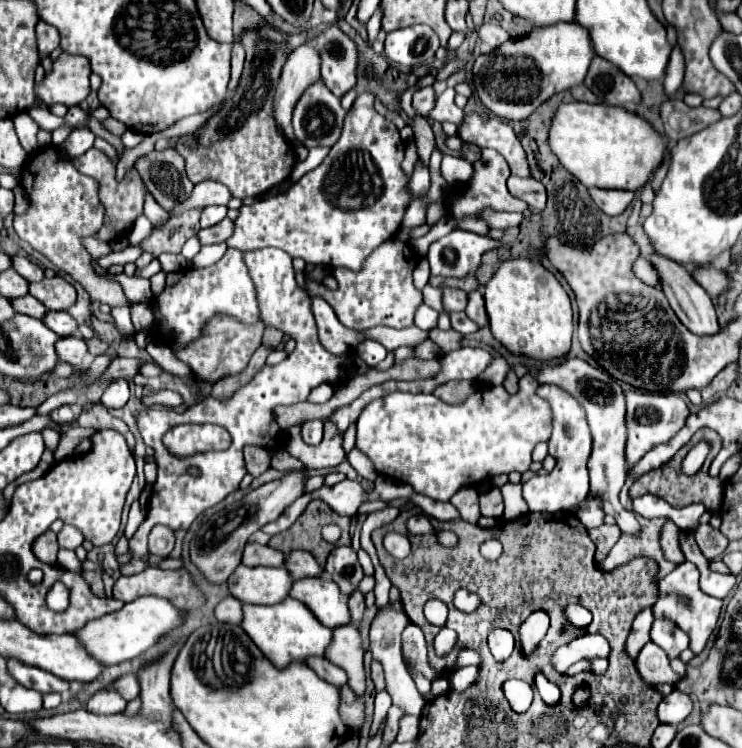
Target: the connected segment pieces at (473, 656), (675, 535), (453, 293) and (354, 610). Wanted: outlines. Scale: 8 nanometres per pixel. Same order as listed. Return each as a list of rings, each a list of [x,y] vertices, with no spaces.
[[[461,650],[459,658],[457,658],[457,664],[453,666],[453,670],[459,670],[465,664],[479,664],[479,662],[481,662],[479,652],[475,652],[475,650]]]
[[[665,520],[663,528],[661,528],[659,544],[661,544],[661,550],[663,550],[663,554],[669,562],[681,564],[685,560],[683,552],[681,552],[681,546],[679,546],[679,528],[671,520]]]
[[[443,286],[443,308],[447,314],[451,312],[461,312],[467,306],[467,294],[459,288],[451,288],[451,286]]]
[[[355,590],[355,592],[349,596],[349,610],[351,610],[353,622],[359,622],[361,616],[363,616],[363,610],[365,610],[365,598],[363,598],[361,590]]]

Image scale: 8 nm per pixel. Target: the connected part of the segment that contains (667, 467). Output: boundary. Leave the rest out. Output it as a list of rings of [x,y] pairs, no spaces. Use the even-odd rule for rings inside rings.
[[[709,428],[699,430],[699,432],[675,454],[673,460],[669,460],[669,462],[663,464],[661,468],[655,468],[655,470],[643,474],[639,480],[635,480],[633,486],[629,488],[629,496],[631,496],[631,498],[637,498],[637,496],[643,496],[643,494],[655,494],[655,496],[659,496],[659,498],[663,498],[663,500],[679,500],[679,508],[681,508],[681,506],[687,506],[687,504],[691,504],[691,502],[703,502],[707,510],[717,512],[719,506],[721,506],[721,500],[723,500],[723,482],[721,482],[719,478],[711,478],[707,470],[709,470],[709,464],[711,464],[711,460],[717,456],[719,450],[721,450],[721,438],[719,438],[719,434],[715,434],[715,432],[709,430]],[[701,440],[709,442],[709,446],[711,446],[709,456],[707,456],[703,468],[701,468],[695,476],[685,476],[685,474],[681,474],[681,460],[685,458],[685,454],[689,452],[689,448],[693,448],[693,446],[699,444]]]

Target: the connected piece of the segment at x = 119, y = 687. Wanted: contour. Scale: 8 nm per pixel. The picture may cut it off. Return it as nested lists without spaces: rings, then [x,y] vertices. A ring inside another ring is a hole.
[[[121,676],[117,680],[113,680],[111,684],[125,700],[133,700],[139,696],[139,682],[137,682],[137,676]]]

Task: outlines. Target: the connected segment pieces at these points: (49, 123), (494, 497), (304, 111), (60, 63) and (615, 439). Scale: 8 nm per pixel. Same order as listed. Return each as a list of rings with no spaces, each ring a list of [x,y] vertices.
[[[43,104],[39,108],[31,108],[31,118],[39,124],[41,130],[47,130],[47,132],[53,132],[61,126],[65,126],[65,118],[59,118],[59,116],[53,116]]]
[[[491,488],[489,492],[479,496],[479,504],[481,504],[481,514],[483,516],[491,516],[491,518],[501,518],[503,516],[503,498],[499,488]]]
[[[319,78],[319,80],[315,80],[315,84],[311,84],[303,92],[303,98],[299,98],[299,102],[295,104],[295,110],[293,110],[295,138],[301,140],[305,144],[305,148],[333,146],[341,134],[343,118],[345,118],[345,110],[341,108],[339,98],[333,96],[331,90],[327,90],[327,86],[323,86],[323,80]]]
[[[63,52],[55,62],[49,74],[35,86],[37,98],[47,106],[53,104],[81,104],[89,94],[89,74],[91,66],[85,56]]]
[[[565,358],[561,364],[555,366],[543,366],[537,374],[535,380],[539,384],[555,384],[567,390],[575,400],[585,408],[591,436],[593,436],[593,450],[589,458],[589,479],[590,489],[587,498],[579,508],[587,505],[587,502],[594,496],[603,496],[605,504],[605,514],[615,516],[617,526],[621,528],[623,534],[637,536],[641,532],[641,526],[637,522],[637,516],[629,510],[625,510],[617,498],[619,490],[623,487],[625,476],[627,476],[627,466],[625,466],[625,398],[621,384],[609,376],[601,366],[591,366],[589,362],[581,358]]]

